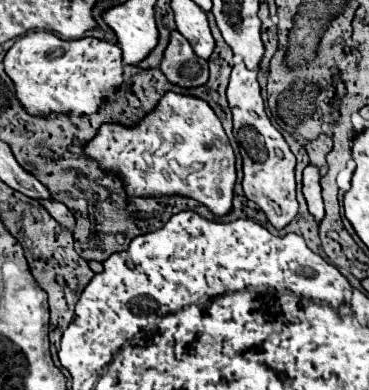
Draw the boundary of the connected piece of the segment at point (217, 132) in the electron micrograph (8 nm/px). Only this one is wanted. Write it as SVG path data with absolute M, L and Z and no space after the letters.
M166 92L162 100L156 104L152 112L148 112L138 124L124 126L118 122L102 124L94 140L86 142L82 148L84 156L96 160L102 172L116 176L126 190L128 198L158 198L158 196L186 196L204 204L214 216L224 216L232 208L234 198L234 152L224 134L224 128L214 114L214 110L206 104L206 100L190 94Z

